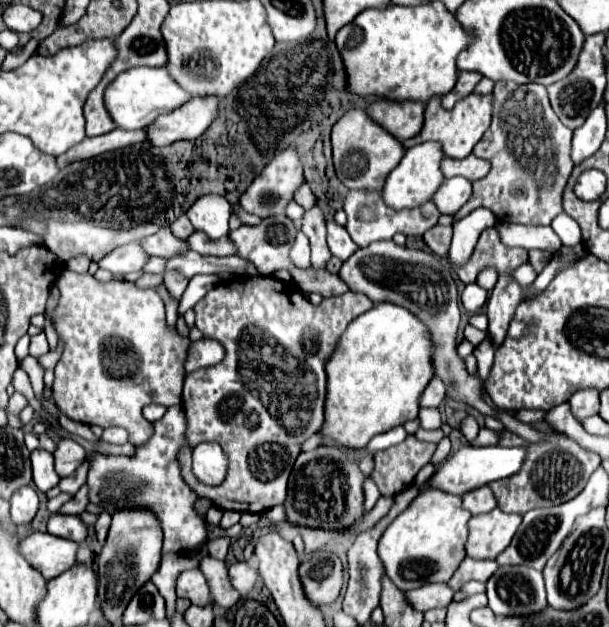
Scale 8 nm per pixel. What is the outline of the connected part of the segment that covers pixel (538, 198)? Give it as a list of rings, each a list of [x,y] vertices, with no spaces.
[[[496,82],[494,86],[494,116],[492,124],[482,136],[482,140],[474,146],[474,154],[480,158],[490,160],[492,170],[486,178],[473,182],[472,196],[468,202],[453,216],[453,222],[467,216],[479,207],[514,208],[502,198],[522,198],[522,224],[534,226],[548,226],[560,212],[562,212],[562,192],[566,180],[574,168],[570,158],[570,142],[572,130],[566,128],[560,118],[554,114],[548,102],[548,90],[542,84],[516,84],[516,82]]]

